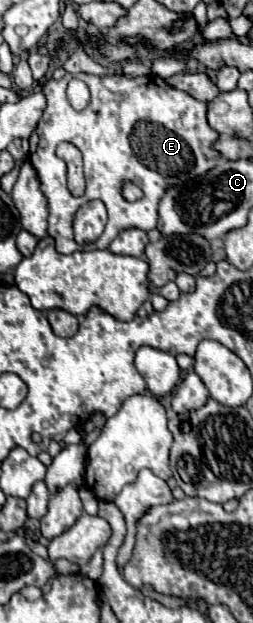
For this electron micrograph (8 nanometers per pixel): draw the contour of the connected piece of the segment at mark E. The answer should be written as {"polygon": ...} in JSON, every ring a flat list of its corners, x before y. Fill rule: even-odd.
{"polygon":[[67,73,59,81,47,79,43,93,47,97,47,109,43,111,33,137,29,137,29,159,37,169,41,189,49,201,49,235,55,239,59,253,107,249,123,229,153,229,157,225,157,203,165,193,165,187,185,183,209,171,221,159,221,155,211,149,211,143,219,135,205,119,207,103,193,99,185,91,169,87,157,75,127,79,125,75,97,77,87,73],[73,77,85,81,91,91,91,101,83,111,75,111,65,93,67,83],[61,141,73,143,83,153,83,171,87,181,83,197,75,197,67,189,67,165,55,155,55,147],[127,181,143,189,145,195,141,201,129,203,123,195,111,195,111,185,119,189],[93,199,101,199,105,203,109,221,105,233,95,241,95,245,81,247,73,241,71,223,75,211]]}

